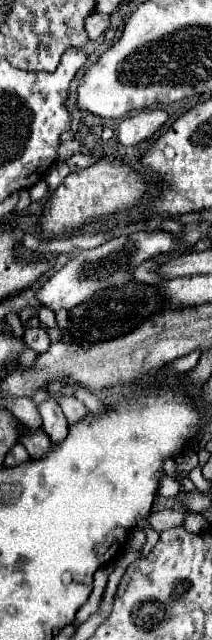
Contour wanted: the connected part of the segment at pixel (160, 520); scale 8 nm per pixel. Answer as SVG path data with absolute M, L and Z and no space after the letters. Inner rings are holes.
M164 509L164 511L152 513L152 515L150 515L150 523L152 523L152 527L160 533L160 531L164 531L164 529L170 529L170 527L182 525L184 519L186 519L186 515L188 515L188 513L172 511L172 509Z

